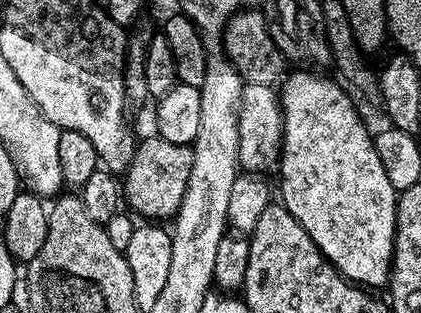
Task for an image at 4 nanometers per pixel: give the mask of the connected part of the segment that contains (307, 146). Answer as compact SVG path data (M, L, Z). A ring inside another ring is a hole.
M294 69L287 74L280 83L280 102L282 105L282 158L280 172L282 171L282 206L304 225L304 233L312 237L312 241L320 249L320 253L329 263L338 270L345 279L363 289L385 288L390 282L390 263L394 260L394 230L396 229L396 209L398 208L399 192L392 189L392 181L388 181L384 173L384 165L380 165L380 156L374 148L374 136L364 129L364 121L359 115L358 107L350 99L350 92L341 82L333 78L325 79L325 74L315 73L310 69Z

